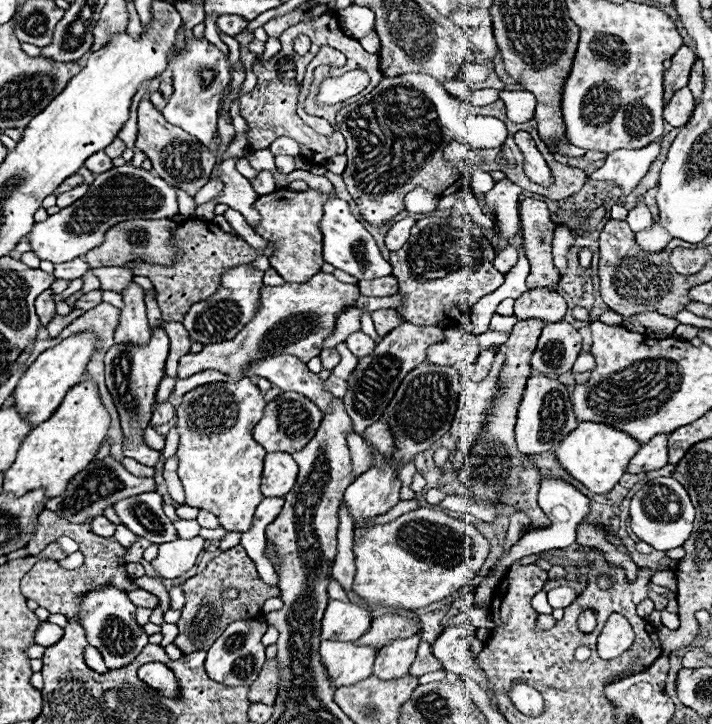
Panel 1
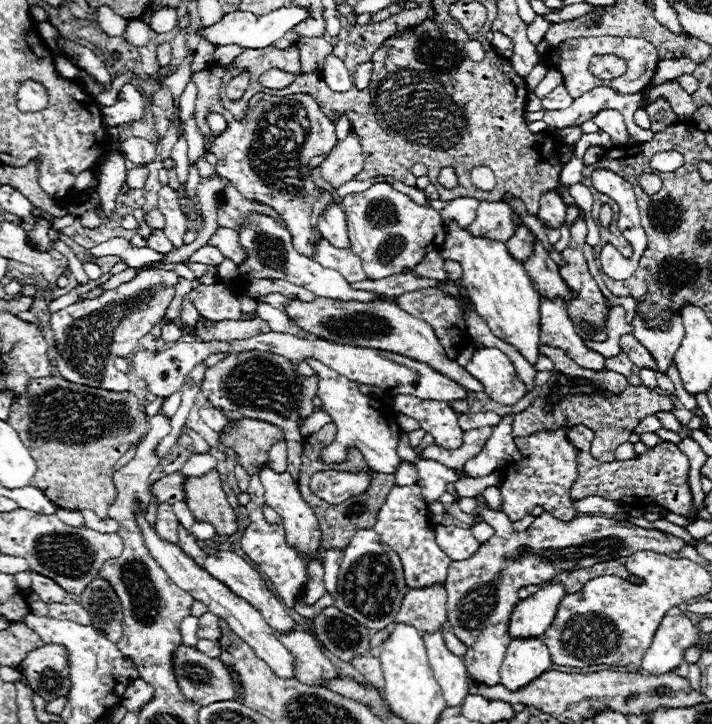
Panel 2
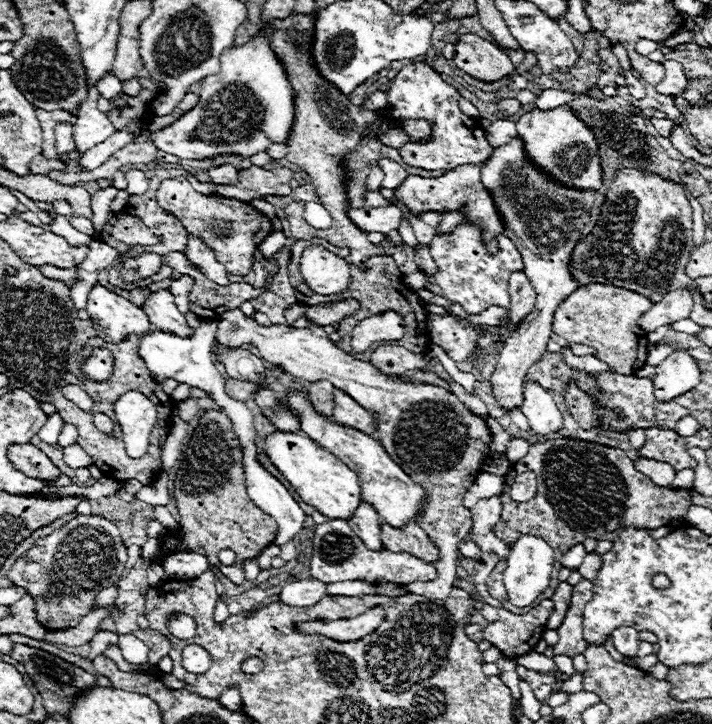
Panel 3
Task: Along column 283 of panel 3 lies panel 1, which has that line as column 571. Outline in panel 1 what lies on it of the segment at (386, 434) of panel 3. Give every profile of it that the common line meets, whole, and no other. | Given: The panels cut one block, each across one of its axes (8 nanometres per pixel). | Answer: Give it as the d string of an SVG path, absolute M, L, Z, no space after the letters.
M552 322L542 328L536 352L532 354L532 368L542 374L558 378L570 372L582 350L582 338L578 330L568 322Z

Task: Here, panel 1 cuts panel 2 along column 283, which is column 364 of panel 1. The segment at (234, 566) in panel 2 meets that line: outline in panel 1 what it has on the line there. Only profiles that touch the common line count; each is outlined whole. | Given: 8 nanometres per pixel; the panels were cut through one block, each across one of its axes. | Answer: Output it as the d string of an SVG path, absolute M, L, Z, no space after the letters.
M330 600L322 618L322 640L358 640L372 624L372 612L362 602Z

